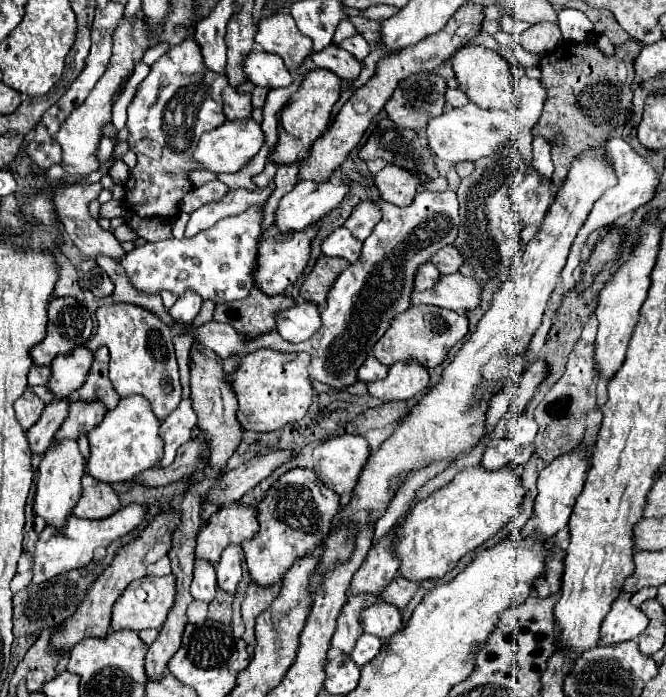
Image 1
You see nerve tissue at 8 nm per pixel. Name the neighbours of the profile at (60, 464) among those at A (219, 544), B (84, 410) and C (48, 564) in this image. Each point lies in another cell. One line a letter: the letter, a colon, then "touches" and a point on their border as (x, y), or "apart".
A: apart
B: touches (66, 440)
C: touches (61, 528)

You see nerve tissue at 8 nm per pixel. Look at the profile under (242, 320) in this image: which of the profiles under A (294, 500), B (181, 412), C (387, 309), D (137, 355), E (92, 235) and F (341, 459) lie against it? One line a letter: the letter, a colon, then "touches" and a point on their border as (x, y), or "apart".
A: apart
B: apart
C: touches (240, 334)
D: apart
E: apart
F: apart

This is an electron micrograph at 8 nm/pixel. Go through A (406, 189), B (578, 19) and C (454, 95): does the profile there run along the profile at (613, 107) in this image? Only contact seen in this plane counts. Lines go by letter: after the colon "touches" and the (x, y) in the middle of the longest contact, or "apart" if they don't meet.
A: apart
B: touches (578, 42)
C: apart

